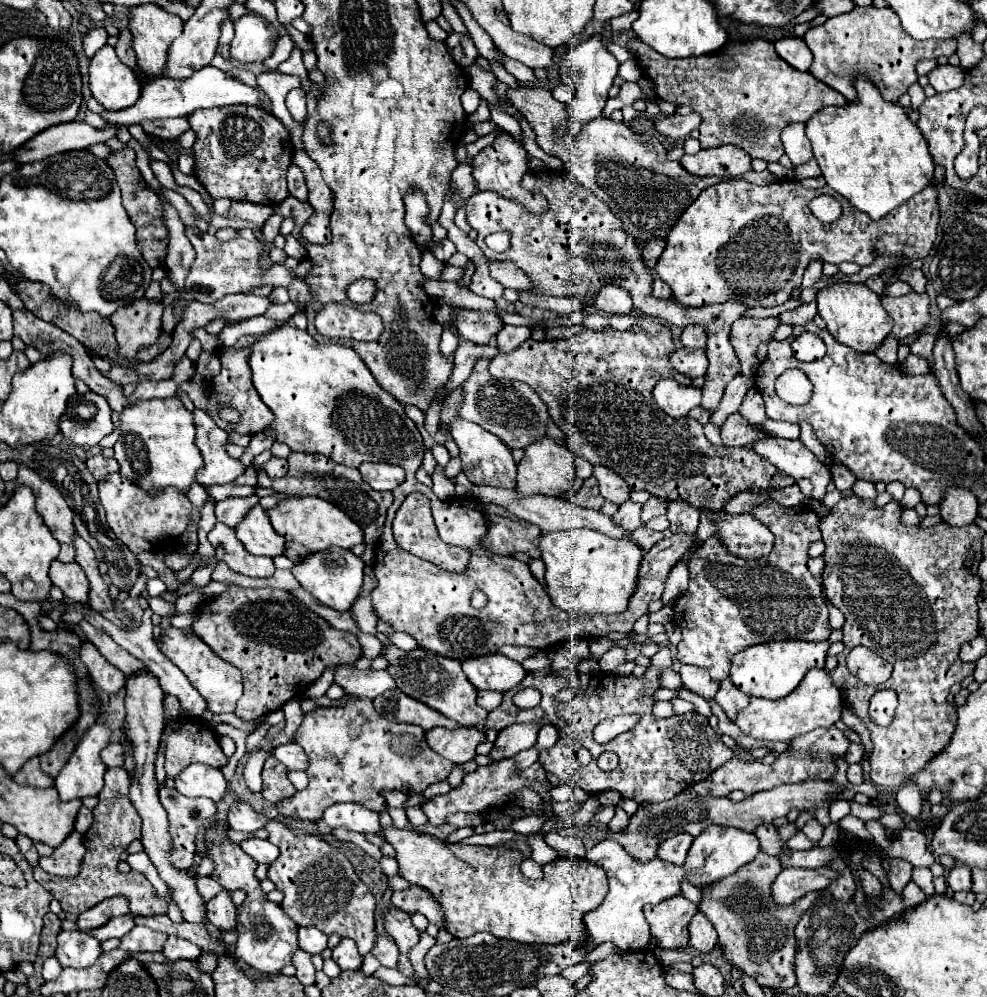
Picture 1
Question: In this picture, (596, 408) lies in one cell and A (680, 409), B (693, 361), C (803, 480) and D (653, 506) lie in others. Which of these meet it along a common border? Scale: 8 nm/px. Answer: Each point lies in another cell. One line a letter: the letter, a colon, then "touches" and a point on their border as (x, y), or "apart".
A: touches (659, 406)
B: touches (675, 368)
C: touches (772, 464)
D: touches (660, 497)

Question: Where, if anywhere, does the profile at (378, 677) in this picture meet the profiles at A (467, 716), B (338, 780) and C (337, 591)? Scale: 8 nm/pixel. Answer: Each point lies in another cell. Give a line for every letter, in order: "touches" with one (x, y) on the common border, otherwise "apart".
A: touches (392, 676)
B: touches (362, 697)
C: apart

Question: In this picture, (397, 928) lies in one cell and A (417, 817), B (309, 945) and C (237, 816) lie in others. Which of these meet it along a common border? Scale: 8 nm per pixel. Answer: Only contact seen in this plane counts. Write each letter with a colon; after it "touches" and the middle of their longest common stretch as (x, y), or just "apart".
A: apart
B: apart
C: apart

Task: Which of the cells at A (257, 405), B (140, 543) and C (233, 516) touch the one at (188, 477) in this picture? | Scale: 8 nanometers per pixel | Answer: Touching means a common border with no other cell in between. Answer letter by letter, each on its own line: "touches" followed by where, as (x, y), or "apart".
A: apart
B: touches (145, 490)
C: apart

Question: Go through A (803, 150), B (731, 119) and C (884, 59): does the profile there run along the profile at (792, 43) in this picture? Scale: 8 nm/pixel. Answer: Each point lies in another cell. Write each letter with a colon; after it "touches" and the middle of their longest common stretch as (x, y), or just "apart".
A: apart
B: touches (787, 62)
C: touches (810, 50)

